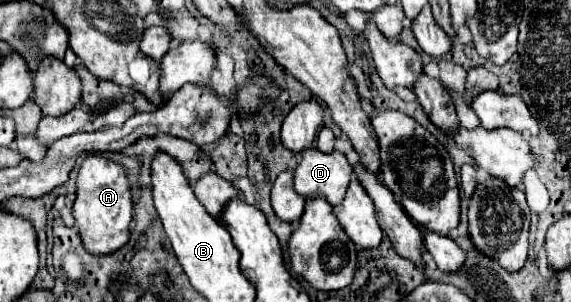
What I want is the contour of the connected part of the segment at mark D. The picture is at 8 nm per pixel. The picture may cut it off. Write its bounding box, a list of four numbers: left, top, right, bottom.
[294,149,354,205]

